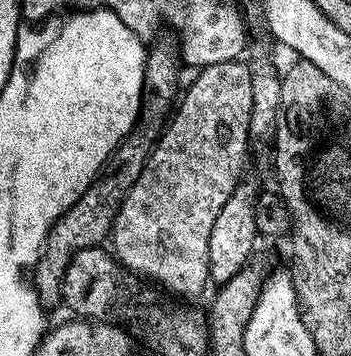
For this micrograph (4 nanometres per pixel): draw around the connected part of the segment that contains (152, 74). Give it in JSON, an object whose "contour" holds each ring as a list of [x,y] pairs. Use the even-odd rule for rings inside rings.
{"contour":[[[158,37],[145,55],[145,92],[136,124],[122,140],[121,145],[114,150],[101,173],[87,188],[87,192],[83,192],[76,204],[66,214],[61,215],[61,219],[49,230],[49,236],[45,239],[45,249],[31,270],[31,286],[42,307],[50,308],[49,306],[62,301],[63,272],[73,254],[88,246],[101,246],[104,238],[106,241],[110,237],[117,209],[121,207],[127,192],[131,192],[131,188],[139,180],[149,159],[149,151],[156,146],[158,138],[174,113],[175,103],[179,98],[177,69],[182,69],[183,63],[179,57],[178,43],[172,37],[169,38]]]}

